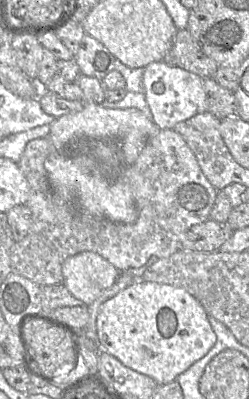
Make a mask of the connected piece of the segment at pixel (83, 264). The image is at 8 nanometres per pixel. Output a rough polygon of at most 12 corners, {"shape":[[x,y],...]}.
{"shape":[[90,251],[62,264],[63,285],[85,306],[119,274]]}

